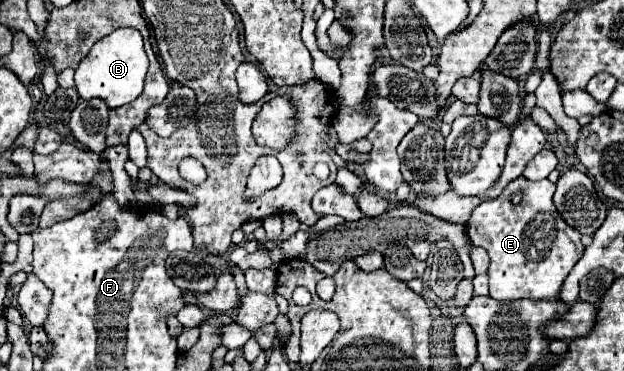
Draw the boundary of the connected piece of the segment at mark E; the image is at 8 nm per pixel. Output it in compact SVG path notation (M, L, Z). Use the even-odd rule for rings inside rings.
M523 175L513 179L499 197L489 199L489 201L481 201L475 211L471 213L469 221L467 221L467 235L471 237L473 245L483 247L489 257L489 295L499 299L499 301L509 301L509 299L557 299L563 287L565 277L569 275L569 271L573 269L573 265L579 261L579 257L583 255L585 247L581 243L581 233L575 231L573 227L569 227L559 215L557 209L551 201L555 193L555 183L551 183L549 179L541 179L541 181L529 181ZM521 191L523 193L523 201L519 205L513 205L509 201L509 197L513 193Z

